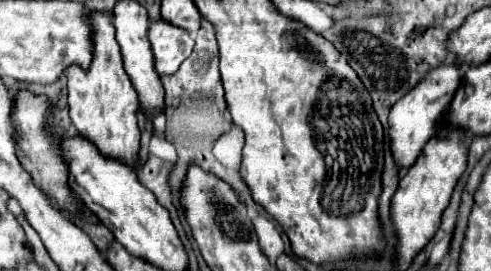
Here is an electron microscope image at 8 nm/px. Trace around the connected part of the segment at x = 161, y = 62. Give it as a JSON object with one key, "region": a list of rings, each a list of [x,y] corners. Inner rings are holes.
{"region":[[[162,21],[150,25],[148,41],[154,53],[154,69],[158,75],[176,73],[182,61],[190,57],[194,49],[194,39],[188,31],[182,31],[180,27],[170,27],[170,23]]]}

